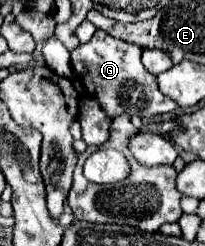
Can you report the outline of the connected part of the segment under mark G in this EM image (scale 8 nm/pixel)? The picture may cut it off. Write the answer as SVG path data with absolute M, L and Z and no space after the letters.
M100 29L86 45L80 45L78 49L72 51L72 69L76 77L84 83L88 95L94 95L102 103L104 111L110 117L118 115L152 117L178 109L178 105L172 99L166 99L160 93L156 77L144 69L140 53L142 49L138 45L116 39Z

